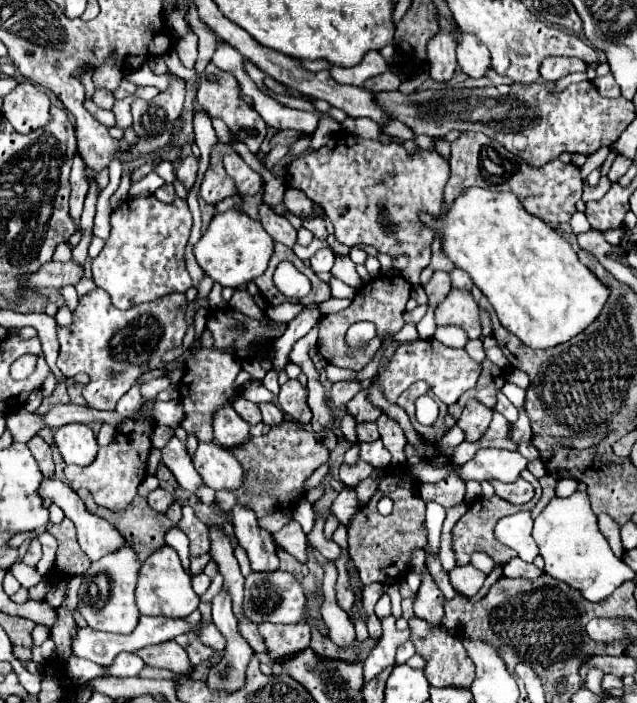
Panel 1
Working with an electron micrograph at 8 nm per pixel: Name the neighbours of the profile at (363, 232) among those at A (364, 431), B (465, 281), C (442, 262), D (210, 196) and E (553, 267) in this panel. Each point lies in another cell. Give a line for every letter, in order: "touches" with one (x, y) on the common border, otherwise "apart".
A: apart
B: apart
C: touches (428, 264)
D: apart
E: touches (430, 215)

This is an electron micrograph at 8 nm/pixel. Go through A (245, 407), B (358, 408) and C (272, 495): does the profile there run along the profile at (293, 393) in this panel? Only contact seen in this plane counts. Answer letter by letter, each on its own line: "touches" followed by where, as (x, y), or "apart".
A: apart
B: apart
C: touches (297, 422)

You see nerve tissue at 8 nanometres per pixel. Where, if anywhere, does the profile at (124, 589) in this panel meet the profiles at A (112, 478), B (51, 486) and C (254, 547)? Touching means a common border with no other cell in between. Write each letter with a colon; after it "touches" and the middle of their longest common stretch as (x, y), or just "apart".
A: apart
B: touches (109, 553)
C: apart

